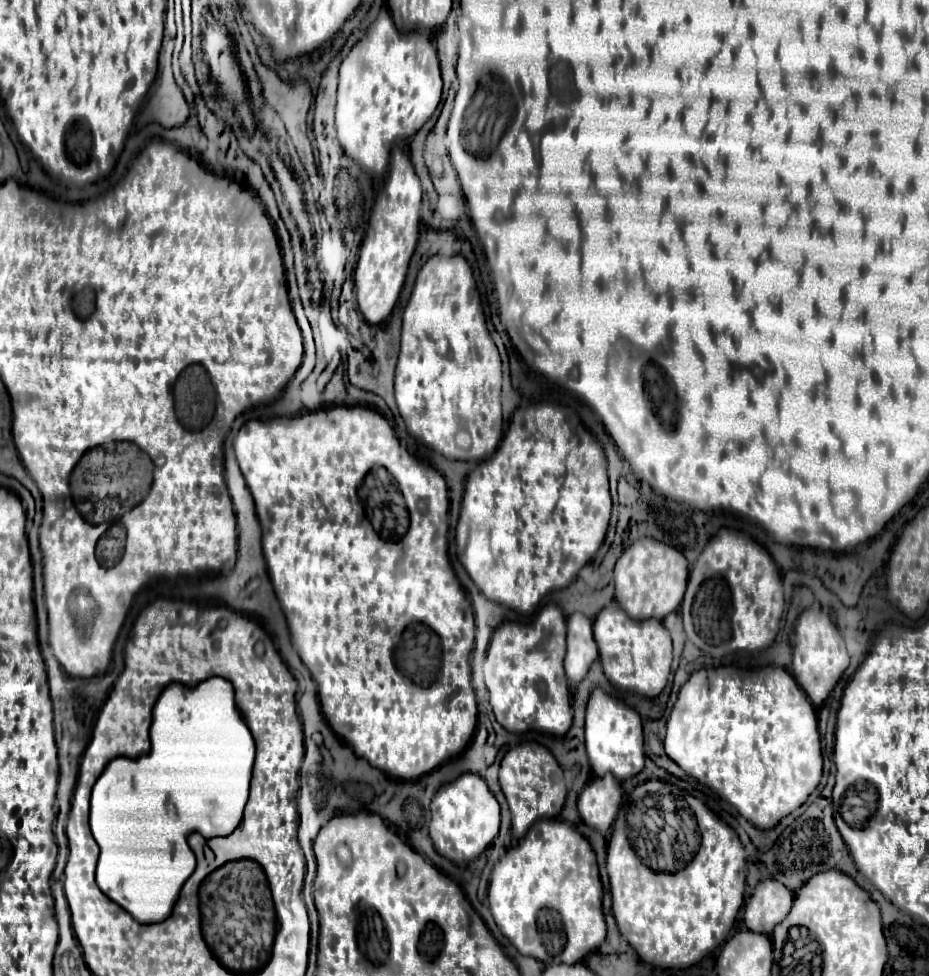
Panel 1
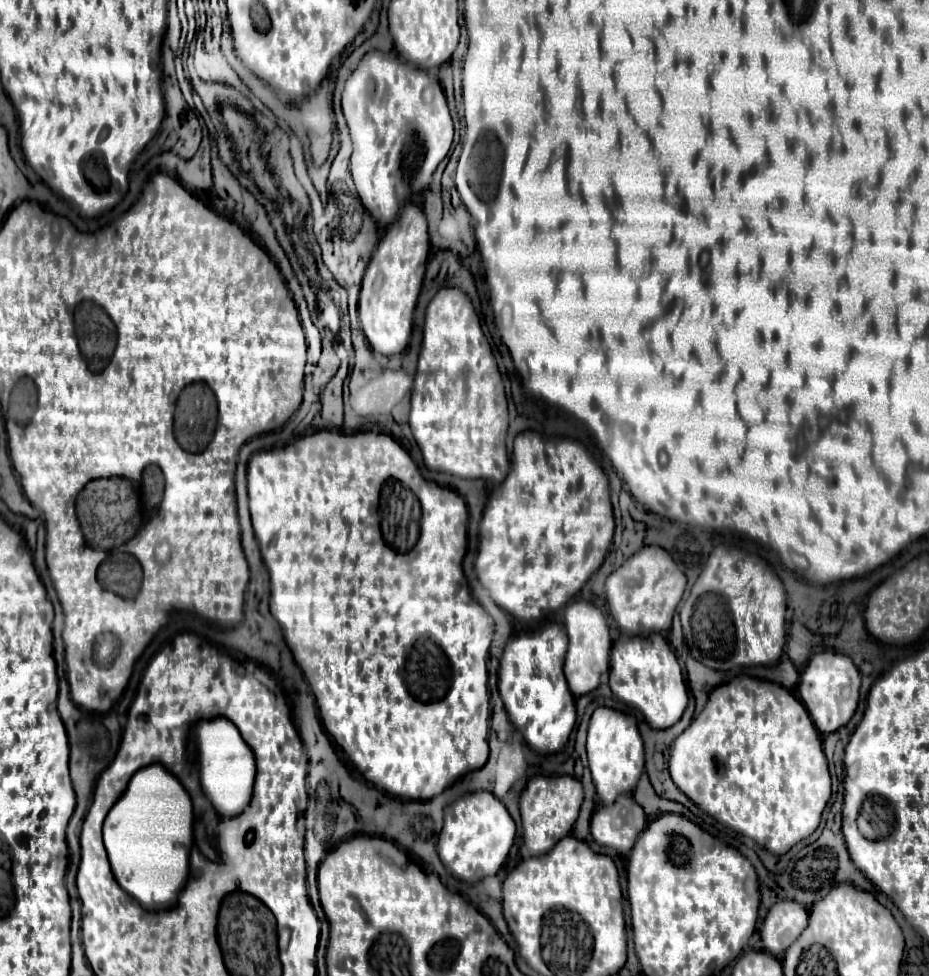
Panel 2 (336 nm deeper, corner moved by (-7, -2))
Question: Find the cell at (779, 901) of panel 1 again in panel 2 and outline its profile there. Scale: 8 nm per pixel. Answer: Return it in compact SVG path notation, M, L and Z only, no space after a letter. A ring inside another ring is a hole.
M783 900L771 906L761 928L761 940L769 954L781 958L807 926L807 910L797 902Z

